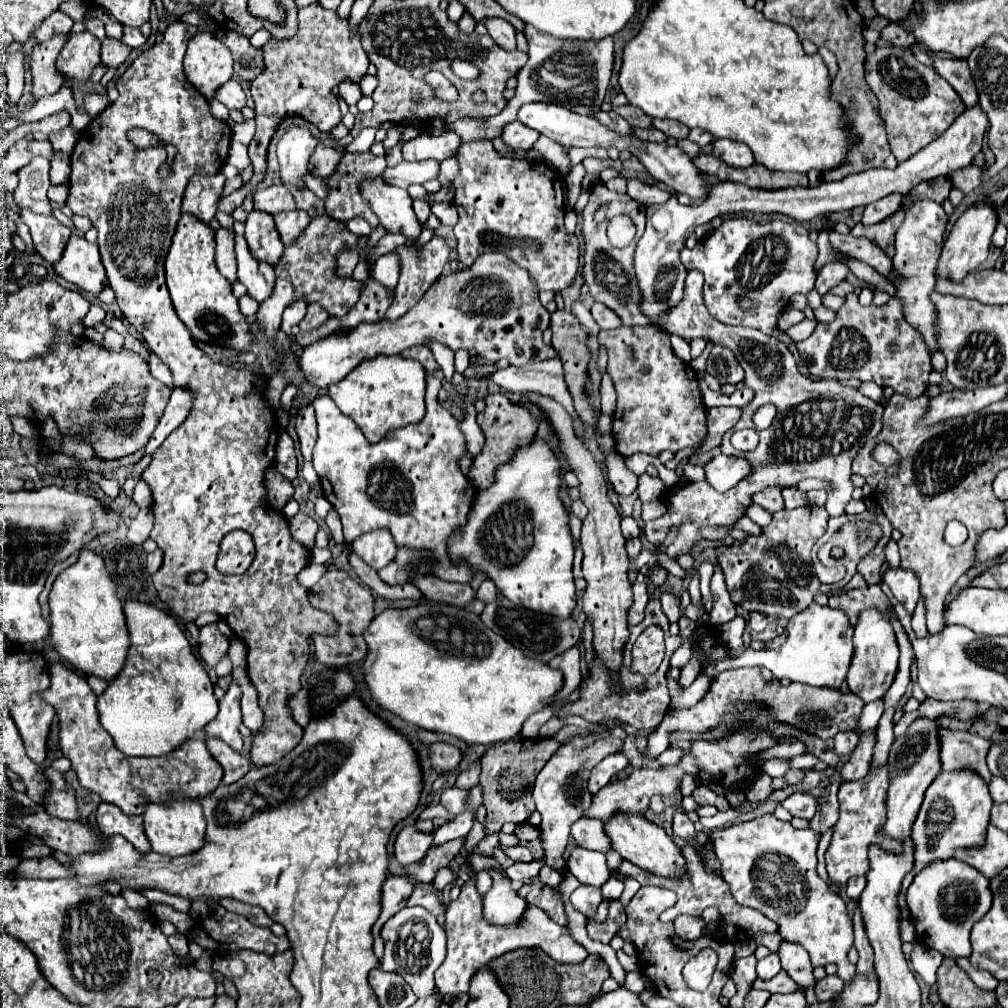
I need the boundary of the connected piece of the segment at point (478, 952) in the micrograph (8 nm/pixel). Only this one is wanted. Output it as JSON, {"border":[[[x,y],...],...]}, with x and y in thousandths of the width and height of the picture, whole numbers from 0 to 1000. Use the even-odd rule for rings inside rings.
{"border":[[[472,872],[460,876],[458,886],[452,894],[444,898],[442,904],[442,928],[444,928],[444,947],[440,955],[433,963],[433,981],[438,987],[452,987],[452,985],[464,985],[464,977],[474,961],[478,961],[482,955],[492,951],[498,945],[510,943],[514,939],[536,939],[540,945],[544,945],[548,951],[556,955],[577,955],[583,945],[573,938],[562,920],[550,916],[538,902],[524,898],[518,914],[502,920],[486,918],[478,910],[478,888],[472,884]]]}

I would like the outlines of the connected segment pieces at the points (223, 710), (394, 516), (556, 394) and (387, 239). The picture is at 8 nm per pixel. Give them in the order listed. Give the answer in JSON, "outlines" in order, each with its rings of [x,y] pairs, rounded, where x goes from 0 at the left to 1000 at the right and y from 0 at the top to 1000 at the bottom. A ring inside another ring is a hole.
{"outlines":[[[[230,678],[224,689],[218,693],[218,705],[214,713],[204,719],[206,731],[220,733],[232,745],[240,743],[240,729],[236,725],[236,719],[240,717],[238,693],[240,693],[240,684],[234,678]]],[[[425,372],[421,416],[387,428],[375,441],[365,439],[351,418],[339,412],[325,392],[313,394],[310,404],[315,416],[315,438],[310,461],[317,471],[323,495],[337,511],[343,539],[369,525],[385,523],[393,543],[429,547],[433,557],[429,566],[433,572],[466,578],[468,566],[462,559],[452,561],[444,555],[442,537],[450,525],[462,519],[472,485],[454,465],[454,457],[462,449],[462,438],[454,426],[454,418],[435,400],[437,384],[437,376]]],[[[554,354],[542,356],[536,360],[528,362],[518,362],[518,364],[504,364],[496,366],[488,372],[488,378],[500,386],[500,388],[526,388],[526,390],[536,390],[542,394],[548,394],[554,398],[567,414],[571,414],[571,406],[563,388],[563,382],[560,378],[560,366],[558,358]]],[[[385,231],[379,235],[372,245],[372,250],[369,257],[365,260],[365,268],[372,259],[378,254],[389,250],[394,244],[405,241],[405,237],[399,232]]]]}

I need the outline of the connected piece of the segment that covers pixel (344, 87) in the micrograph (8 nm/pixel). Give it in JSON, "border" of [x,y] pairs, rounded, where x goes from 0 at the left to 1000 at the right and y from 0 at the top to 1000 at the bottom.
{"border":[[[341,80],[341,82],[337,82],[337,92],[335,92],[345,104],[353,104],[355,102],[355,98],[359,96],[359,92],[357,92],[357,84],[351,84],[351,82],[347,82],[347,80]]]}

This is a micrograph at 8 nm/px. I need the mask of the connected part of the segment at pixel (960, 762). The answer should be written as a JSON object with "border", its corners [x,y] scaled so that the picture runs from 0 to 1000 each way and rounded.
{"border":[[[940,717],[940,723],[937,719],[937,725],[933,731],[935,731],[933,751],[938,765],[960,763],[974,769],[974,773],[982,777],[984,769],[982,769],[982,763],[978,761],[978,747],[982,743],[980,733],[974,733],[956,723],[946,723],[942,717]]]}

